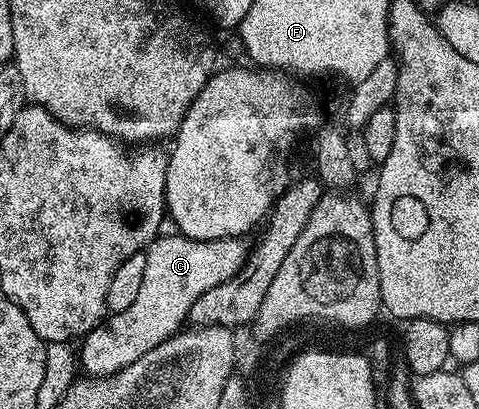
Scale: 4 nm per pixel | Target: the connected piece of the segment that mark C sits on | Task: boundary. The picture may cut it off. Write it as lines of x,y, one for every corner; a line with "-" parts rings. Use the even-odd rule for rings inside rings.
180,233
168,238
156,237
145,251
147,259
143,262
143,275
139,278
139,287
136,288
131,303
120,314
112,313
102,324
94,326
82,339
83,347
78,347
77,350
77,362
82,373
92,378
105,378
108,374
121,372
121,368
129,368
133,360
145,356
145,352
157,348
157,344
161,344
166,338
180,333
185,326
183,321
186,323
190,319
193,304
197,304
197,300
211,288
225,284
225,280
232,278
242,268
249,253
249,246
245,243
243,238
198,242
185,238

